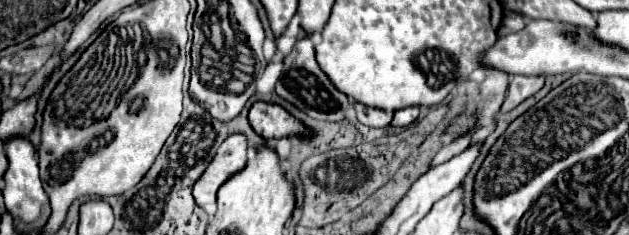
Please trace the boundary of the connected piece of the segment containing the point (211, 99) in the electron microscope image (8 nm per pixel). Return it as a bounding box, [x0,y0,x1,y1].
[188,50,256,122]

